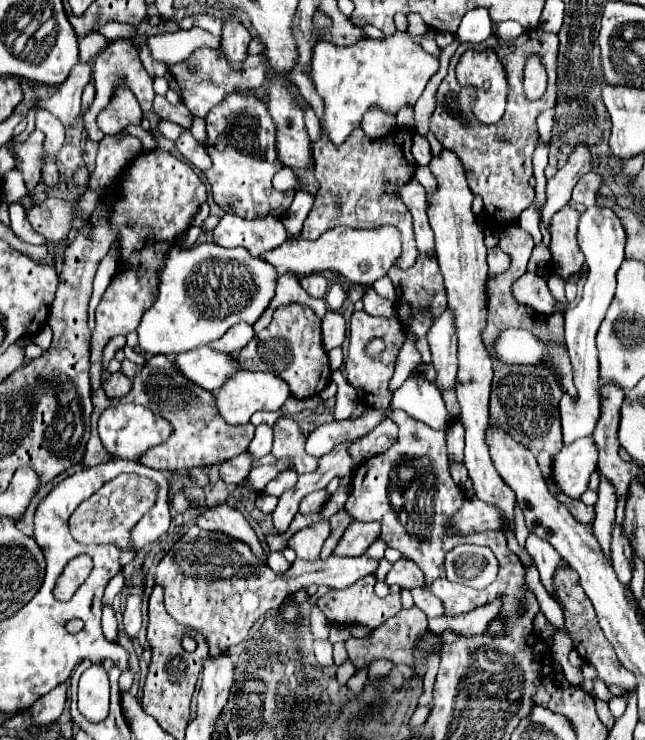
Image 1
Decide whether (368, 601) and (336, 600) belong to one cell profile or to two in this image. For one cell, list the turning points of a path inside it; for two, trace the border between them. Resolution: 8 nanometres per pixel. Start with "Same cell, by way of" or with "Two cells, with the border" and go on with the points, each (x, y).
Same cell, by way of (352, 598)

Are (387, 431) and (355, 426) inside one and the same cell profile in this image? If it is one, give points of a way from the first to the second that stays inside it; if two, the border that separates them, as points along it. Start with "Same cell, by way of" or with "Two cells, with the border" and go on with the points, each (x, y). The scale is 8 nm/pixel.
Two cells, with the border (348, 444), (362, 440), (379, 423), (389, 418)

